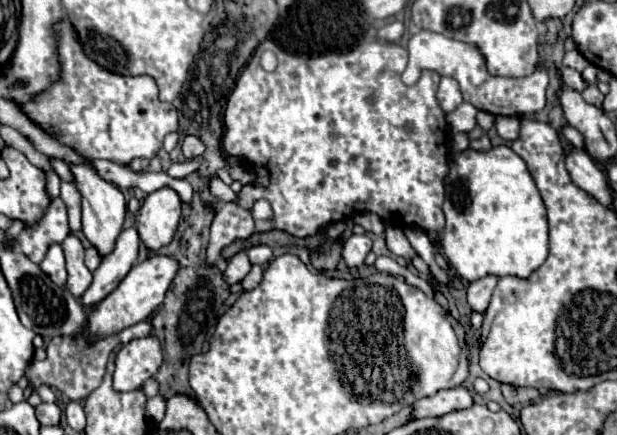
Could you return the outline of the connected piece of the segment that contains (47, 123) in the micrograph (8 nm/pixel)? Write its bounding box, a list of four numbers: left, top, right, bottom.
[23,20,177,164]

